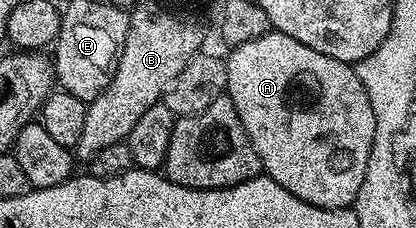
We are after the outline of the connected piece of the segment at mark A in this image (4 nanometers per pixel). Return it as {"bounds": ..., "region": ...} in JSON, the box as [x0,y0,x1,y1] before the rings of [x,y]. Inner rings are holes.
{"bounds":[225,29,375,210],"region":[[[270,29],[268,34],[259,36],[259,40],[247,40],[247,44],[232,47],[228,55],[225,67],[227,68],[227,84],[225,89],[231,104],[235,104],[235,112],[239,112],[239,120],[255,148],[255,152],[261,161],[262,171],[268,177],[274,178],[287,192],[299,196],[312,206],[318,206],[324,210],[343,210],[352,207],[359,184],[363,184],[363,172],[367,172],[367,156],[371,156],[371,144],[375,136],[375,114],[371,112],[371,102],[367,100],[367,92],[359,80],[356,69],[348,62],[340,62],[331,56],[323,56],[323,52],[315,52],[315,48],[307,48],[307,44],[299,44],[291,36],[281,34],[275,29]]]}

